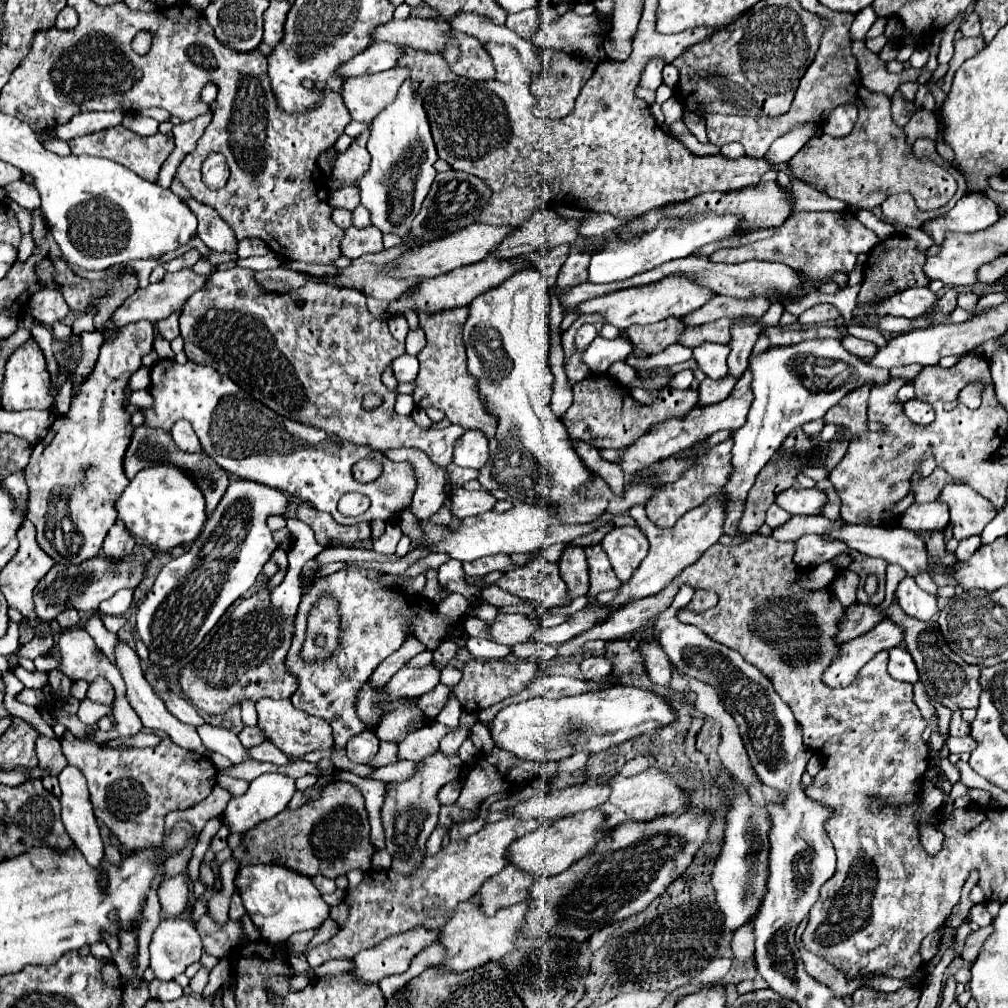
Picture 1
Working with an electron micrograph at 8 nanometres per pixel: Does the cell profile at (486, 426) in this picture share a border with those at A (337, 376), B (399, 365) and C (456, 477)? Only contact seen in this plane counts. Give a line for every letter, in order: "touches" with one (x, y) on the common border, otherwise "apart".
A: touches (459, 425)
B: touches (418, 367)
C: apart

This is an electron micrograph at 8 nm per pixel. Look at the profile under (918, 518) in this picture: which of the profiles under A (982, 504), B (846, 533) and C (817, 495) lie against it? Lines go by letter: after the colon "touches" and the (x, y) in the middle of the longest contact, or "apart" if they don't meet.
A: touches (948, 508)
B: touches (906, 528)
C: apart

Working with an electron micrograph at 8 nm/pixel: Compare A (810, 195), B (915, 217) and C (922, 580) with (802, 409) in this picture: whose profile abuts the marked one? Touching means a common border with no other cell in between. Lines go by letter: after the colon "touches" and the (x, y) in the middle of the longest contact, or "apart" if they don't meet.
A: apart
B: apart
C: apart

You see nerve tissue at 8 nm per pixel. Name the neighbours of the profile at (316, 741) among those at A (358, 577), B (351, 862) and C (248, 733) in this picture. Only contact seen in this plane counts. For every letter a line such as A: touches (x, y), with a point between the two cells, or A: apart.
A: touches (314, 716)
B: apart
C: touches (262, 730)

